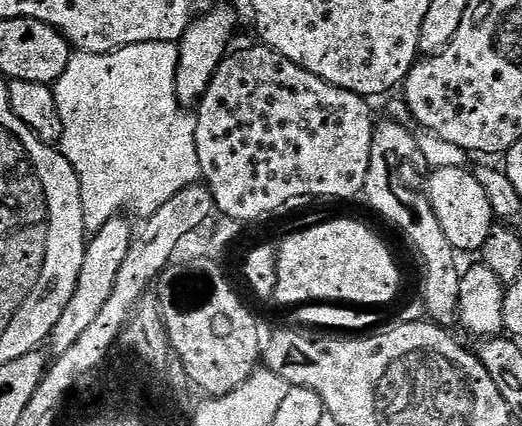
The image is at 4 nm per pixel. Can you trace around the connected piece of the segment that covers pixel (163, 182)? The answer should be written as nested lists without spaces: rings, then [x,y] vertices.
[[[146,42],[145,44],[133,44],[120,50],[114,50],[108,54],[94,54],[84,50],[72,53],[65,72],[53,84],[57,108],[61,112],[63,121],[63,140],[61,153],[67,157],[73,172],[77,172],[77,180],[81,184],[81,212],[88,231],[96,232],[102,228],[111,218],[123,215],[150,212],[155,207],[160,207],[169,200],[171,194],[176,194],[180,186],[186,185],[186,172],[194,173],[197,168],[195,160],[195,114],[188,112],[181,105],[175,94],[175,76],[177,74],[179,48],[173,42]]]

